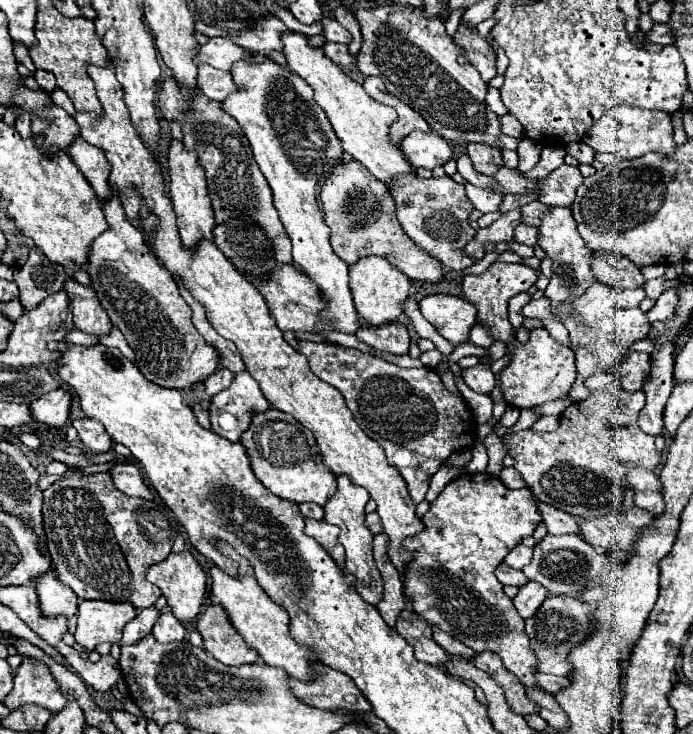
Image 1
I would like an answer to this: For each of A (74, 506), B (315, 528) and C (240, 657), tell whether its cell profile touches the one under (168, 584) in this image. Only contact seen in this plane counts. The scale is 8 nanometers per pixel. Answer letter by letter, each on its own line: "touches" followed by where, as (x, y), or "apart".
A: touches (149, 580)
B: apart
C: touches (200, 612)

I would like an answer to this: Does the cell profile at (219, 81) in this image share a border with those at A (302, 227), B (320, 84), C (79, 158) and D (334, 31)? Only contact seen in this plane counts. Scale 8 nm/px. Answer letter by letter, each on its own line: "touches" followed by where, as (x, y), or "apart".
A: touches (235, 84)
B: apart
C: apart
D: apart

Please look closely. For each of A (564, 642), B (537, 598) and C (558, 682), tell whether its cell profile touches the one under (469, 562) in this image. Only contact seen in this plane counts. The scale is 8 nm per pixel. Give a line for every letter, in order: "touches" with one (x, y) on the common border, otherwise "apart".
A: touches (530, 644)
B: touches (516, 610)
C: touches (535, 678)

